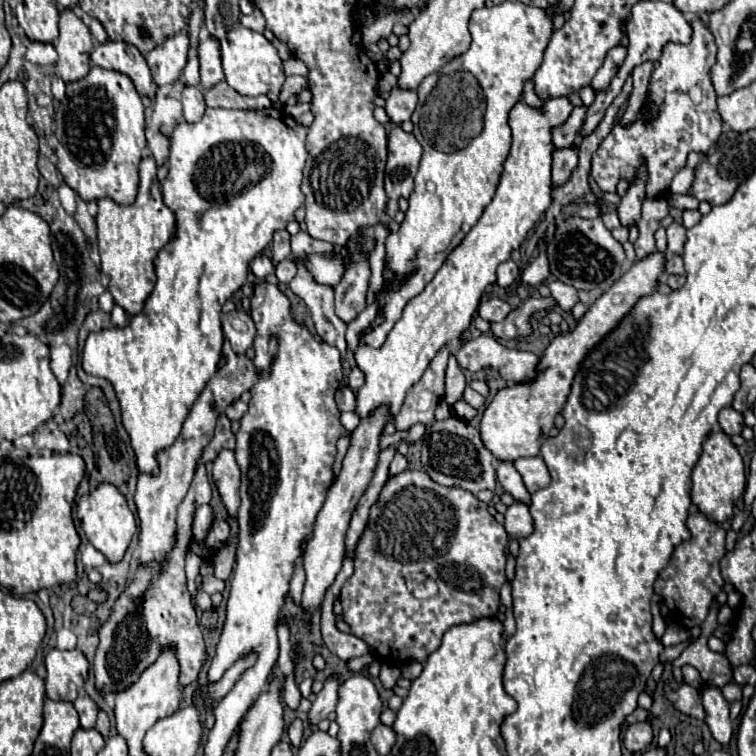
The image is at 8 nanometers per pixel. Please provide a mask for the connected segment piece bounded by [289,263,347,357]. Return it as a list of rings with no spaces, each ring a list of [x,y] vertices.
[[[297,263],[297,275],[289,283],[289,287],[295,295],[299,295],[307,303],[319,337],[325,343],[337,347],[341,351],[341,355],[345,357],[345,351],[347,351],[345,323],[333,311],[333,291],[331,291],[331,287],[317,285],[311,279],[309,271],[301,263]]]

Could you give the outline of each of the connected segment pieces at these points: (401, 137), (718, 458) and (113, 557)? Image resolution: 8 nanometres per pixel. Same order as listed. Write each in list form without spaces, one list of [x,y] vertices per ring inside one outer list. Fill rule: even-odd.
[[[393,125],[389,131],[389,157],[385,167],[385,191],[387,191],[387,207],[385,215],[393,217],[399,211],[397,201],[401,197],[409,199],[413,193],[413,179],[421,159],[421,145],[413,137],[413,133],[405,133],[399,125]]]
[[[721,429],[709,433],[709,437],[703,441],[703,453],[693,469],[691,479],[693,479],[691,501],[699,507],[699,511],[705,513],[709,519],[715,519],[717,523],[725,521],[733,513],[733,505],[745,493],[747,485],[743,459],[727,433],[723,433]]]
[[[101,483],[97,489],[93,489],[93,493],[79,497],[77,517],[81,521],[81,529],[85,531],[87,539],[91,541],[91,545],[95,549],[99,549],[109,561],[121,561],[121,557],[125,555],[125,551],[129,547],[133,533],[137,531],[135,517],[127,505],[127,499],[123,497],[123,493],[111,483]]]

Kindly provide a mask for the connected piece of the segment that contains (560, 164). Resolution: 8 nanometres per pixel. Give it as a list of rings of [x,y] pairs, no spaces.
[[[571,145],[567,149],[555,149],[553,151],[553,185],[565,183],[575,167],[577,167],[575,145]]]

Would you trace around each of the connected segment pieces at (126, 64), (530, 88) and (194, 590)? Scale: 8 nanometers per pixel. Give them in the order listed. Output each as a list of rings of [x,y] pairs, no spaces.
[[[109,39],[93,49],[91,61],[97,67],[121,71],[131,77],[143,97],[149,93],[149,67],[135,45]]]
[[[531,80],[526,81],[523,87],[523,94],[522,99],[528,104],[531,105],[531,107],[542,107],[543,102],[542,100],[537,97],[535,91],[534,91],[534,85],[531,82]]]
[[[191,549],[187,551],[186,561],[185,561],[185,572],[187,577],[187,588],[191,595],[191,602],[193,603],[193,607],[197,608],[196,603],[196,595],[198,593],[198,588],[196,587],[195,580],[199,575],[200,565],[202,559],[201,557],[197,557]]]

